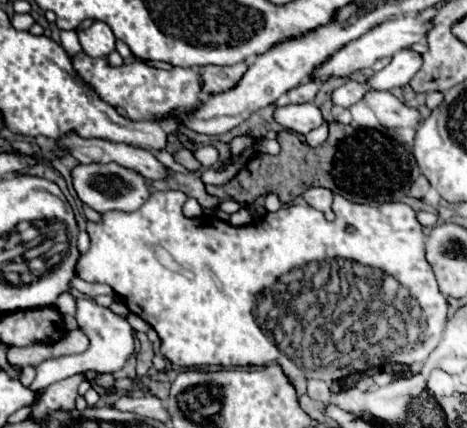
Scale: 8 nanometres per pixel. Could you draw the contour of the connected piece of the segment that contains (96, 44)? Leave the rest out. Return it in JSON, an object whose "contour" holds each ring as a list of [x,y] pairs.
{"contour":[[[92,23],[86,31],[78,33],[82,51],[92,57],[108,57],[116,49],[116,37],[106,23]]]}

